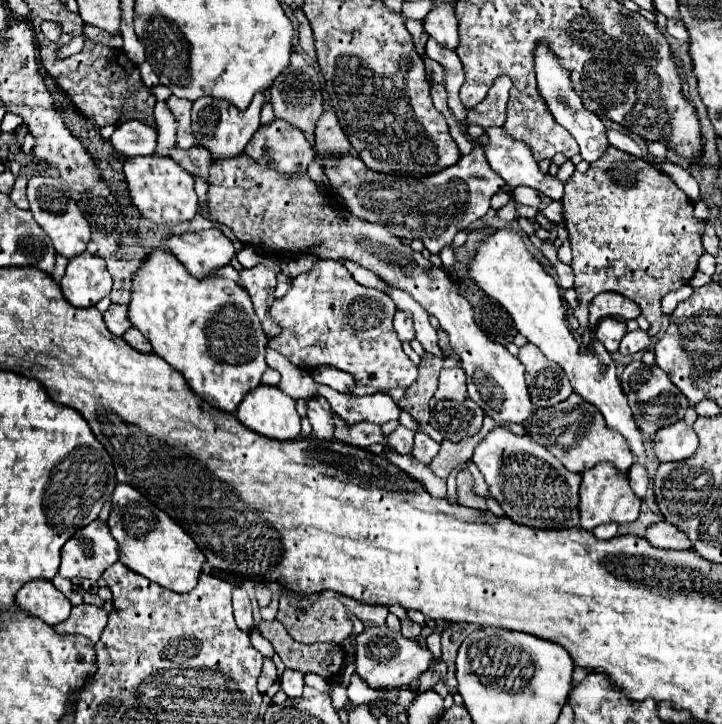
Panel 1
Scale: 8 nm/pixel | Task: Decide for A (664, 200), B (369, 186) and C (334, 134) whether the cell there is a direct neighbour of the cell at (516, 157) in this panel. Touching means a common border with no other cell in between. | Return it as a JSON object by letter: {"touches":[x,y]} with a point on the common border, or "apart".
{"A":{"touches":[563,192]},"B":{"touches":[493,169]},"C":"apart"}

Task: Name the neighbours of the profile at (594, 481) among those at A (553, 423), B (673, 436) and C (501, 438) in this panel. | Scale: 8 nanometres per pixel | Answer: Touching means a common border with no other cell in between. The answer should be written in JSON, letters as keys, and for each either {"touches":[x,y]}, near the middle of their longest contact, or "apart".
{"A":{"touches":[602,462]},"B":"apart","C":{"touches":[578,500]}}

